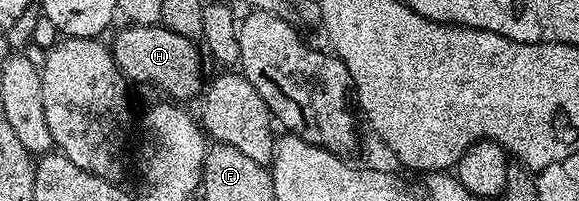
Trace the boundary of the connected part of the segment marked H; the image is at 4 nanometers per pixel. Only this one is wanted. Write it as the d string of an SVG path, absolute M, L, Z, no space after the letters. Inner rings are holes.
M127 25L124 28L124 31L116 33L115 43L110 44L111 56L115 58L124 79L132 84L152 83L157 90L164 91L167 94L164 96L175 101L191 99L195 94L196 98L204 90L204 56L197 46L196 40L181 37L181 33L173 33L162 25L154 27ZM198 50L201 56L199 56Z

